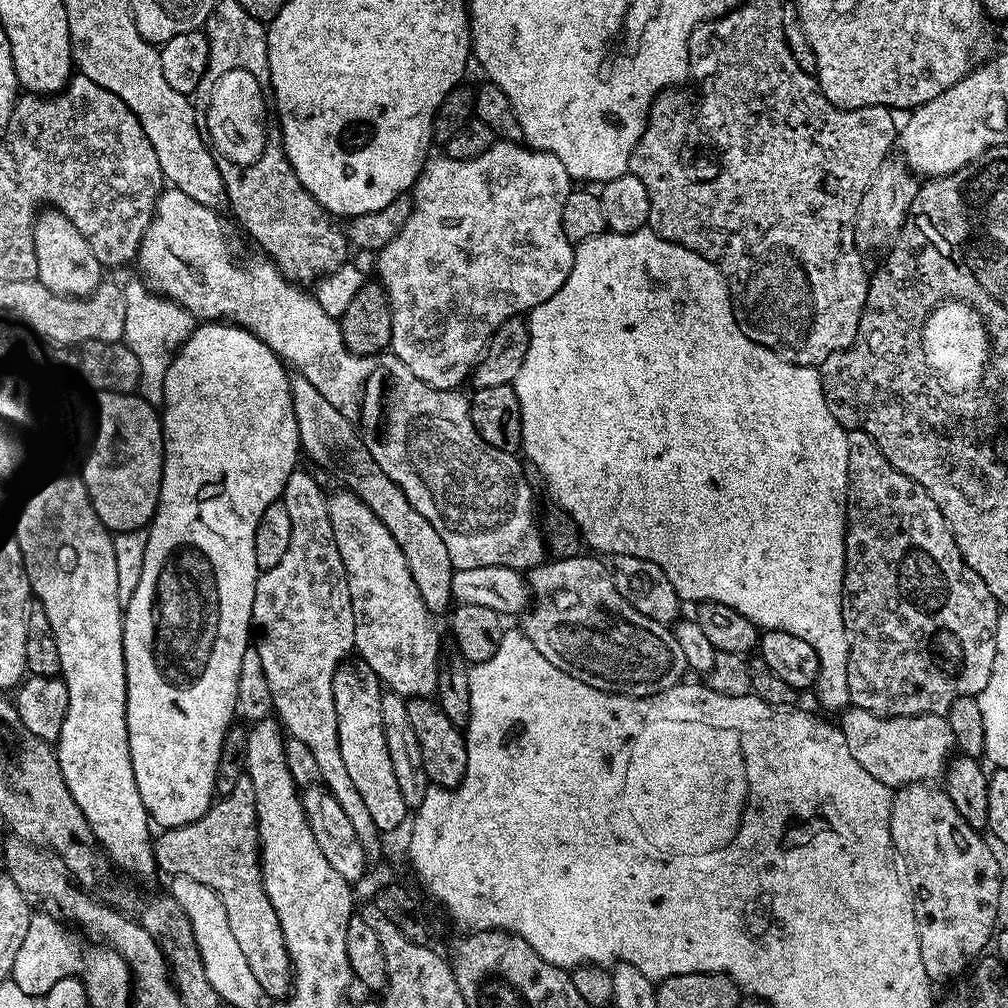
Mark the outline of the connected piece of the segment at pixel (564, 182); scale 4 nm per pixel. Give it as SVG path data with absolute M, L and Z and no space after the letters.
M497 139L496 143L490 146L490 150L478 154L478 158L455 160L447 154L440 154L437 160L436 157L429 159L424 165L410 192L414 205L410 218L402 226L400 233L387 246L381 248L375 257L376 268L380 271L379 283L384 285L392 307L390 350L402 362L406 362L406 366L410 366L410 371L422 378L422 382L426 382L431 388L459 389L460 383L463 380L465 383L471 377L472 370L480 361L480 355L488 345L488 339L494 334L494 330L498 330L498 326L502 326L502 322L510 318L531 312L533 308L552 297L560 289L562 282L566 282L576 254L572 241L566 238L562 230L562 206L566 206L566 198L573 188L574 184L566 166L562 166L562 162L554 158L554 154L539 152L537 148L527 147L515 140Z

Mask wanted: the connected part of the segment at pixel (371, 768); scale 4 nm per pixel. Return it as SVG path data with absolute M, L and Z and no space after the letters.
M359 658L343 660L334 674L334 706L338 718L338 742L342 746L342 762L346 762L346 770L354 782L358 794L362 794L366 802L370 818L374 818L374 826L378 826L381 834L392 832L400 823L407 821L410 809L406 798L402 798L402 789L398 786L398 778L394 778L394 766L390 762L390 750L386 750L386 734L382 730L382 685L380 679Z

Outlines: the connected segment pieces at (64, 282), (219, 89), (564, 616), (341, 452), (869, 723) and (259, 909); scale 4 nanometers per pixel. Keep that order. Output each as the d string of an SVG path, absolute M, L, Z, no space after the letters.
M44 210L36 217L34 226L34 254L38 258L38 279L60 294L89 296L102 282L102 265L90 242L78 226L64 212Z
M244 69L231 70L229 73L217 76L212 84L212 93L206 102L208 108L206 136L211 147L225 161L228 159L232 166L247 166L259 160L270 138L268 132L270 104L269 101L268 104L264 101L264 92L260 87L262 81L259 77Z
M592 554L552 560L531 569L526 579L530 589L530 607L523 613L522 631L530 642L534 642L534 650L558 666L558 670L586 682L586 686L594 686L594 690L634 697L653 696L677 687L683 681L680 679L686 673L688 663L686 658L682 658L682 646L678 646L675 631L667 624L654 622L654 618L646 618L646 614L638 614L638 610L618 594L618 586L614 586L605 561L603 564Z
M299 374L291 377L292 382L292 401L294 402L294 412L298 418L298 434L300 435L300 447L306 456L310 456L316 463L321 464L324 468L329 468L332 472L337 472L345 480L347 487L378 514L378 518L394 534L394 540L398 546L402 546L402 554L406 554L406 562L410 566L410 574L414 574L414 582L418 582L418 590L422 594L422 602L426 602L428 609L434 614L447 613L452 599L452 573L454 571L450 562L450 554L446 554L446 542L434 530L434 526L418 510L410 504L406 494L396 485L389 476L386 475L374 462L374 458L368 453L368 447L364 444L364 438L360 435L357 425L352 424L346 417L340 413L335 406L330 406L326 398L314 388L313 383L309 382L305 376Z
M849 706L839 713L838 727L848 739L850 754L854 754L858 766L893 790L943 777L956 748L947 715L935 716L932 712L921 716L875 716L870 710Z
M245 774L236 783L234 790L229 797L220 798L213 803L206 814L202 814L202 818L198 818L194 822L190 822L181 828L165 828L155 837L154 847L156 850L156 867L161 873L169 872L169 877L175 878L194 878L194 882L202 882L206 886L210 886L210 890L214 890L214 894L218 894L218 898L222 902L222 906L226 906L226 918L230 918L230 926L234 930L234 938L238 941L238 946L242 949L242 954L246 954L246 962L250 962L250 970L254 970L254 978L258 978L258 986L262 986L265 997L283 998L288 995L292 987L292 960L288 957L286 948L286 938L282 936L282 926L278 920L278 914L274 912L274 906L270 904L270 898L264 889L264 874L260 869L260 831L258 831L258 822L256 821L256 799L254 798L254 782Z

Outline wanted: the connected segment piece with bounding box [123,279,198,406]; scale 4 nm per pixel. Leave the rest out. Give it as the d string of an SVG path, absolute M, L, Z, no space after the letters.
M143 279L140 280L132 280L123 285L126 298L126 330L123 343L134 350L140 362L139 395L149 404L160 406L164 403L166 370L172 365L172 359L182 345L192 337L192 331L198 327L198 321L181 304L160 295Z

